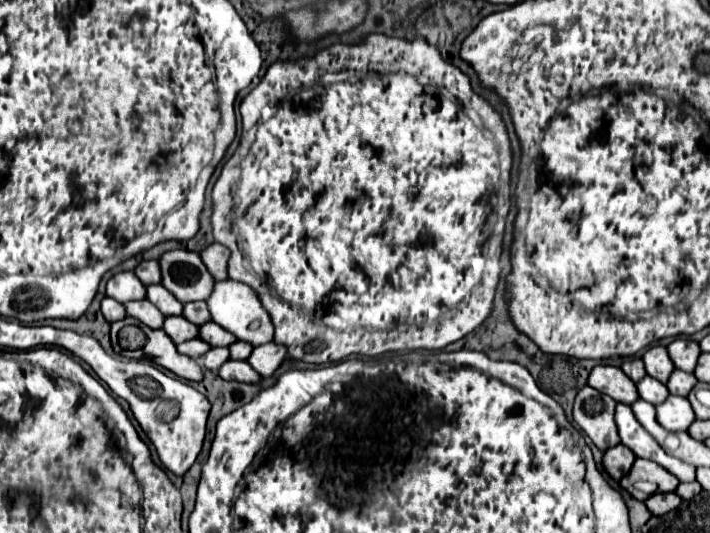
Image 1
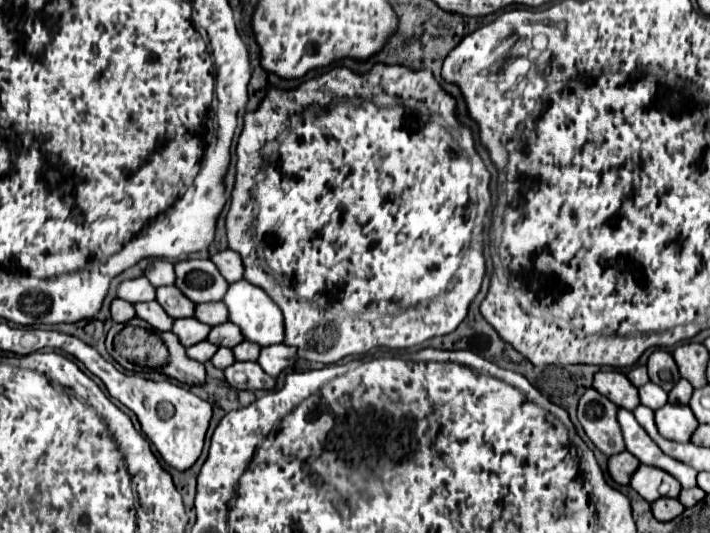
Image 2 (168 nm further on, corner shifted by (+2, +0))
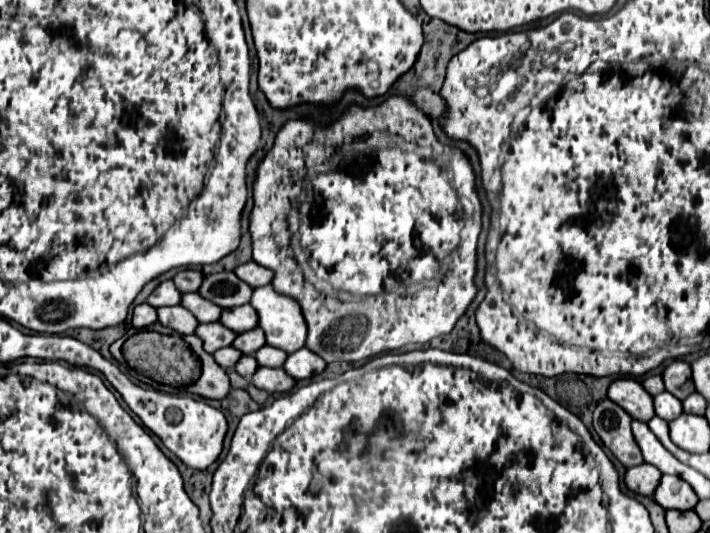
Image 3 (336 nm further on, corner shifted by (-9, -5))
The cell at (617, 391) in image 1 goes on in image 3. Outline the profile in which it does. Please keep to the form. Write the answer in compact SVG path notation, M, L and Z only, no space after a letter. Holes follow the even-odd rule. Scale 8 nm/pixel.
M618 378L608 388L608 398L624 408L634 420L650 422L654 418L652 396L644 390L644 386L632 378Z

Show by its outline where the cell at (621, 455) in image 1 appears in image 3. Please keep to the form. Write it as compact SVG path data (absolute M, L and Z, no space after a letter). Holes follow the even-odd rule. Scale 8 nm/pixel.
M640 464L636 468L630 468L624 480L632 492L642 494L642 496L652 496L656 486L660 484L660 478L662 478L662 472L656 466Z

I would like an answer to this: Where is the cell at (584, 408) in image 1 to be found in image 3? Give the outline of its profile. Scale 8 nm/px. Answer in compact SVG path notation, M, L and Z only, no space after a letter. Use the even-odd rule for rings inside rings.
M604 400L594 410L594 430L602 444L626 466L642 464L642 452L630 430L632 418L612 400Z

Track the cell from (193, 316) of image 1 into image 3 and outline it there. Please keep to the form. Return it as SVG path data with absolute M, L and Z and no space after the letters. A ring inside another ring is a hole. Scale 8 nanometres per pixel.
M244 304L244 306L240 306L240 308L232 308L232 310L224 310L220 322L222 322L226 328L238 332L238 334L240 334L240 332L248 332L248 330L252 330L252 328L258 326L256 312L252 310L250 304Z

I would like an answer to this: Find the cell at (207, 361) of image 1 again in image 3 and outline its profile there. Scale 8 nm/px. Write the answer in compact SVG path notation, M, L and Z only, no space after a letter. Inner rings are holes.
M242 356L240 360L238 360L238 364L236 364L236 372L240 374L240 376L244 376L244 378L252 378L252 374L258 370L260 366L258 366L258 360L254 358L254 356Z

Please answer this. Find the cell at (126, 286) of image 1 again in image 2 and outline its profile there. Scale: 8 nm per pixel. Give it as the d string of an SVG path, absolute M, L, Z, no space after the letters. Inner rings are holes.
M137 277L137 279L127 279L117 287L117 297L125 299L129 303L139 303L139 301L153 301L155 299L155 287L149 283L147 277Z

